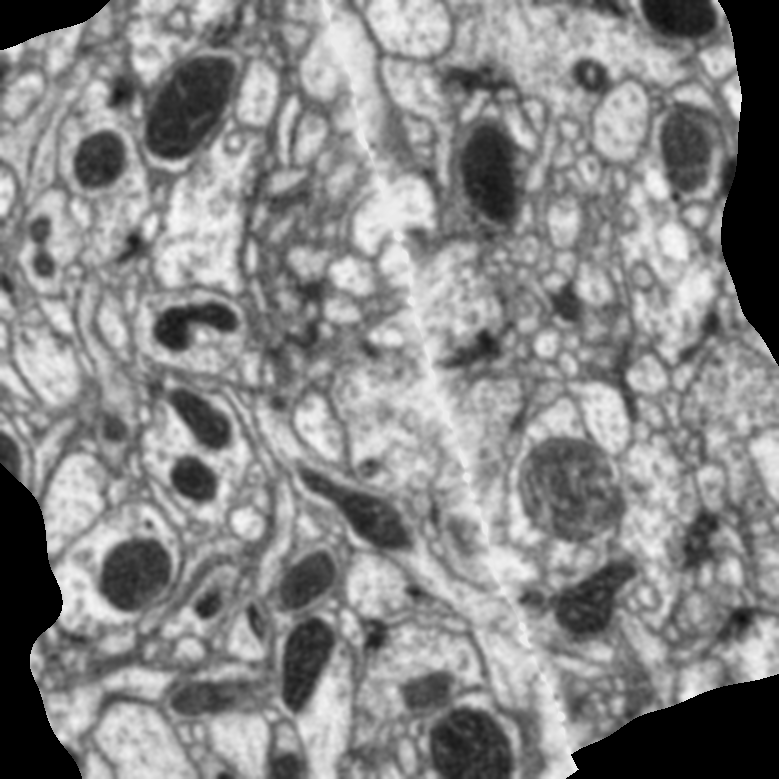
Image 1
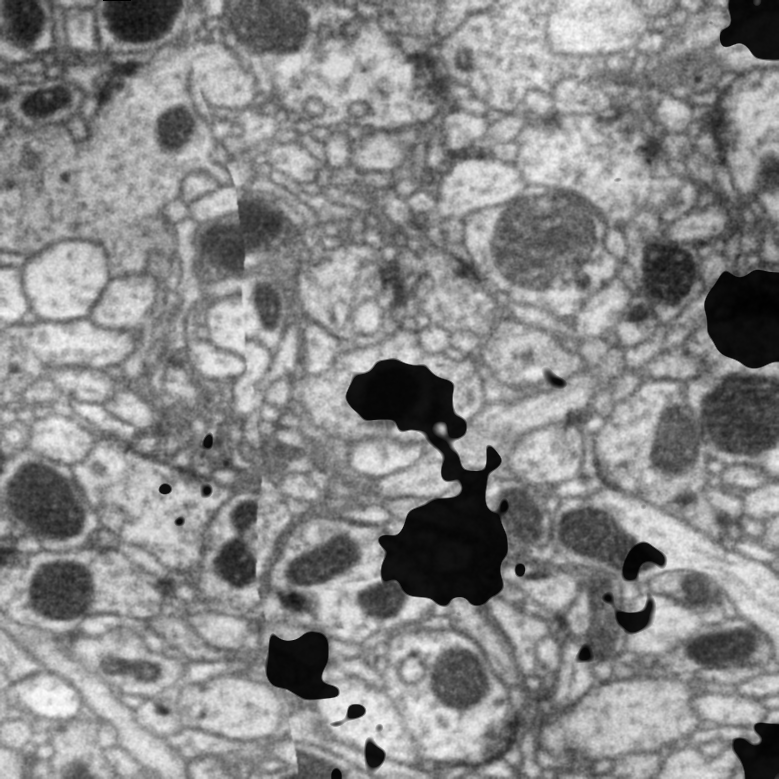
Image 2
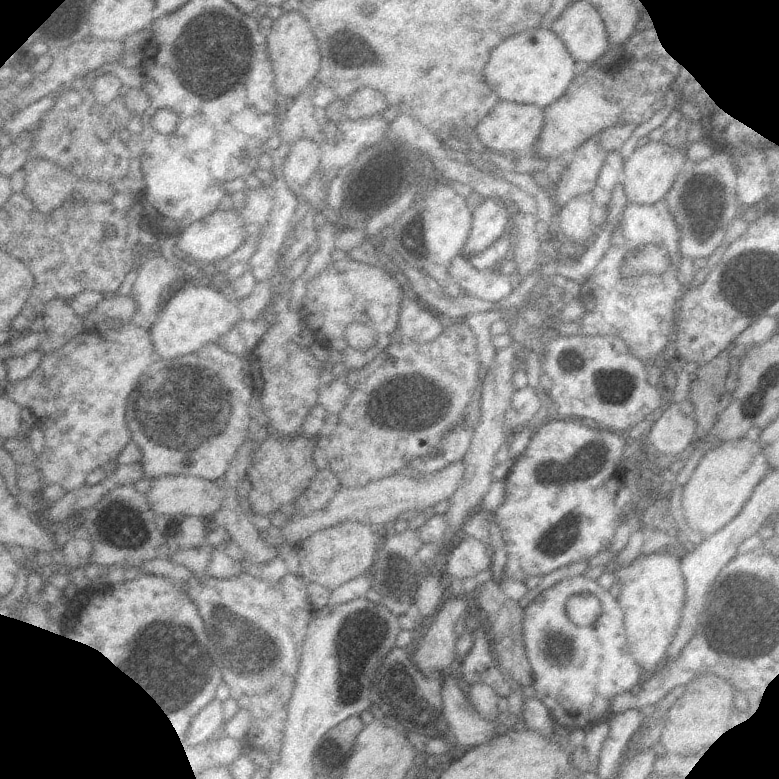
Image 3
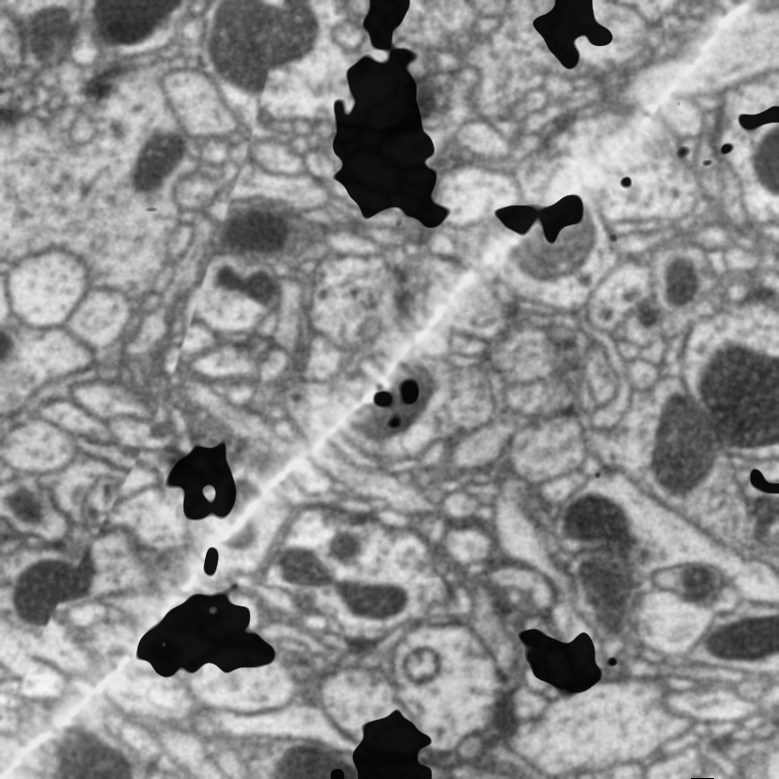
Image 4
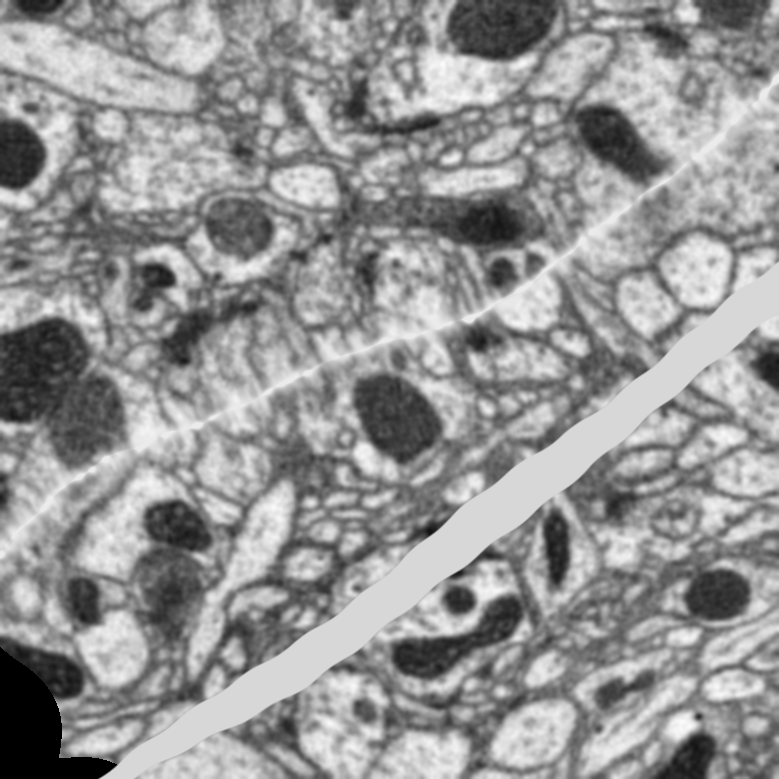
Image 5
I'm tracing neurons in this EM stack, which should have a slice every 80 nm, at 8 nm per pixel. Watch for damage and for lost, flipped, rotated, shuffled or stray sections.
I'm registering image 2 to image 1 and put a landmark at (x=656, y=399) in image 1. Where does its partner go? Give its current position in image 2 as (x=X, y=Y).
(x=482, y=126)

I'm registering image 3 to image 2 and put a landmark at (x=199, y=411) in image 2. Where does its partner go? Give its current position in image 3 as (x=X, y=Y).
(x=529, y=257)

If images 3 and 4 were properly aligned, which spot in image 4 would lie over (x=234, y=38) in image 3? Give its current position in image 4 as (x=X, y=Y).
(x=234, y=51)

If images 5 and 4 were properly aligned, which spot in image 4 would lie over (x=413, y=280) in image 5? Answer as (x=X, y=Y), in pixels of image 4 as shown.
(x=355, y=294)

